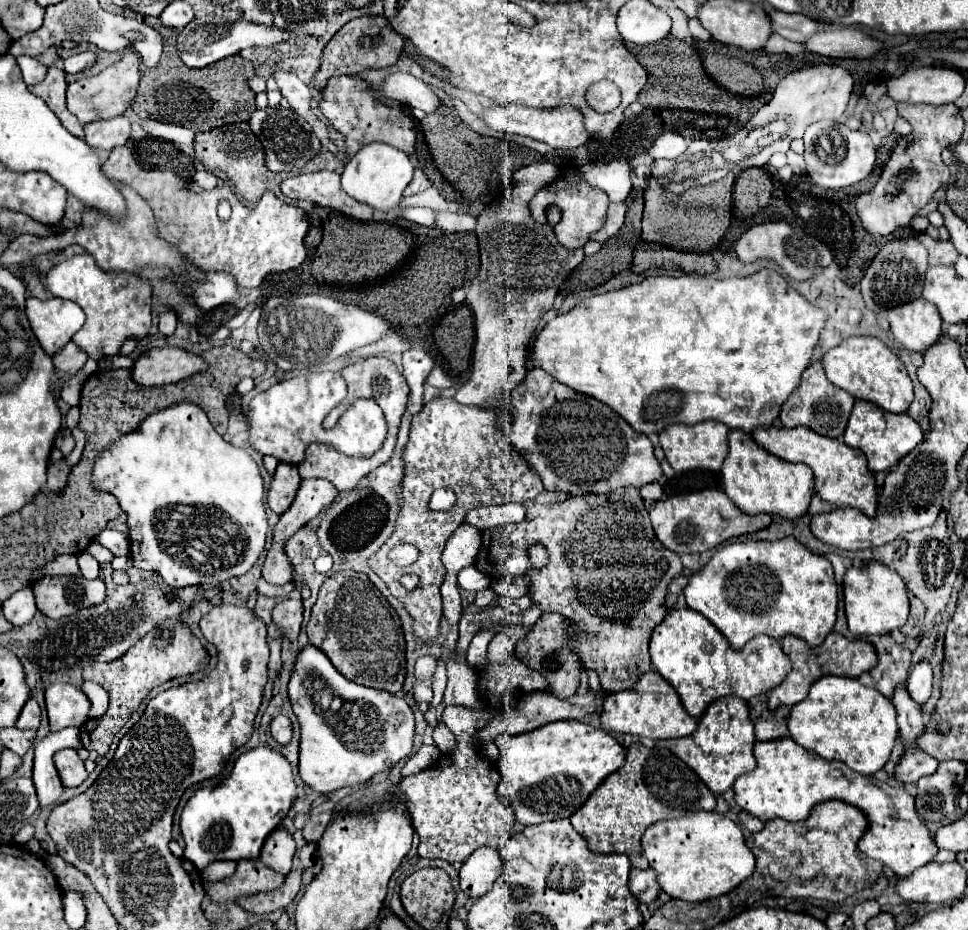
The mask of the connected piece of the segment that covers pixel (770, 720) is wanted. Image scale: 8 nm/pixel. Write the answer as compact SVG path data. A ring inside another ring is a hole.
M758 716L754 720L754 730L756 730L756 740L776 740L786 734L786 724L784 720L778 720L774 716Z

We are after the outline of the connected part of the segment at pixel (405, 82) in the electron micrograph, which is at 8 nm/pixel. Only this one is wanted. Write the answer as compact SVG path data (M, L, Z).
M394 72L394 74L386 76L382 80L382 84L378 86L378 90L386 98L396 100L410 108L420 108L426 114L434 112L440 104L440 98L432 92L432 88L428 84L424 84L422 80L418 80L406 72Z

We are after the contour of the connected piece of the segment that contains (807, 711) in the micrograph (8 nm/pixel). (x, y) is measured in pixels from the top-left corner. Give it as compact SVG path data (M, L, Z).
M824 676L818 682L814 682L808 696L800 704L790 708L788 730L792 738L806 750L814 750L818 756L826 760L840 760L854 772L868 776L876 774L886 766L898 738L896 710L892 702L886 696L882 696L876 688L868 688L860 684L856 678L848 678L848 676Z

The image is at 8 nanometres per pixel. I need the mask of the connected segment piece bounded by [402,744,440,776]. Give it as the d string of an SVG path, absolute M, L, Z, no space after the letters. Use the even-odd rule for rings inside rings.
M426 744L420 746L420 750L412 758L408 758L406 766L402 768L402 776L410 776L426 770L438 756L440 756L440 750L436 746L426 746Z

